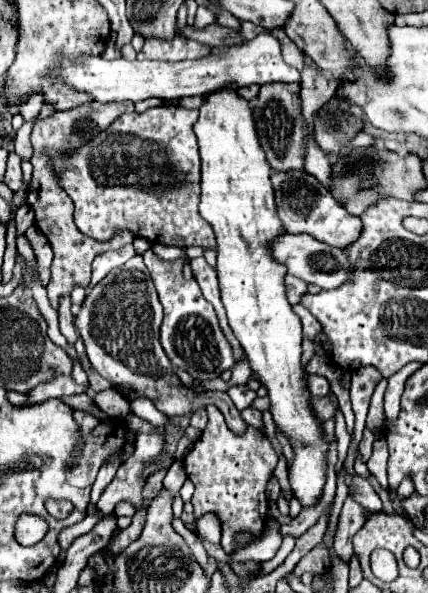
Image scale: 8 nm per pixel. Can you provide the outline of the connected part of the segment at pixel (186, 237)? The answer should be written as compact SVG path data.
M166 103L144 113L120 115L106 131L98 133L92 141L70 153L46 151L52 171L58 175L60 187L74 203L74 219L78 229L98 241L110 239L116 229L128 229L130 233L144 237L150 243L176 247L198 245L216 249L212 227L198 215L200 155L198 141L192 131L196 119L198 109L184 109L176 103Z

